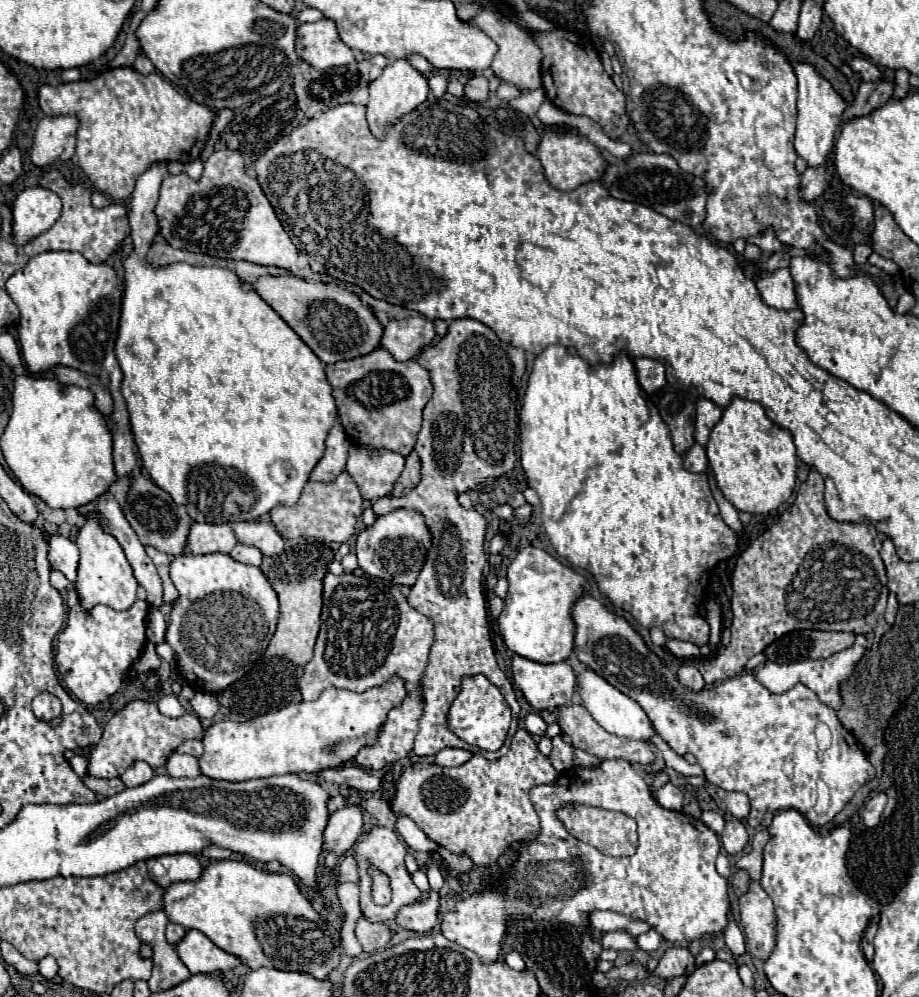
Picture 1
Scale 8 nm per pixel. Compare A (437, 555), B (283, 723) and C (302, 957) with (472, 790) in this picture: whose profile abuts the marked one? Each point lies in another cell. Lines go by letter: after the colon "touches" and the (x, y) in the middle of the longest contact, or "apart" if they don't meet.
A: touches (501, 756)
B: apart
C: apart

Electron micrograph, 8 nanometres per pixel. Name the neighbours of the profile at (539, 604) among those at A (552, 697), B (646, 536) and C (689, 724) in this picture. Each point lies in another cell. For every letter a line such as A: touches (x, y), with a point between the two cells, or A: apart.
A: touches (537, 660)
B: touches (574, 567)
C: touches (574, 621)

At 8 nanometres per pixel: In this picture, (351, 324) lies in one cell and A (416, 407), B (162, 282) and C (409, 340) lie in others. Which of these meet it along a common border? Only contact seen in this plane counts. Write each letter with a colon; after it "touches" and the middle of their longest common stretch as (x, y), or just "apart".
A: touches (353, 358)
B: touches (287, 324)
C: touches (382, 336)

